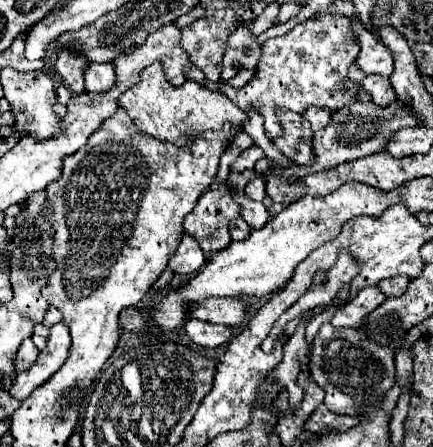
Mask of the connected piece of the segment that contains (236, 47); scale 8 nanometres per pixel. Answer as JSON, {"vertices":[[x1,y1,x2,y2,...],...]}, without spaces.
{"vertices":[[240,26,228,38,228,50,222,60,222,80,234,78,244,68,256,68,260,60,260,46,248,28]]}

